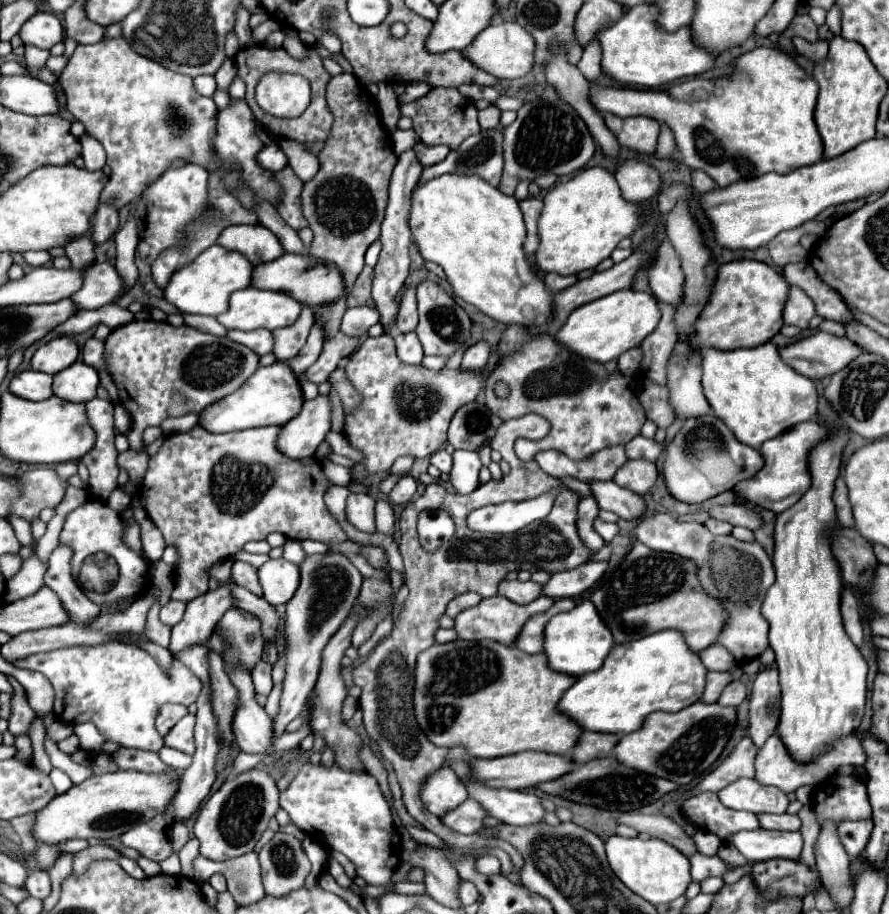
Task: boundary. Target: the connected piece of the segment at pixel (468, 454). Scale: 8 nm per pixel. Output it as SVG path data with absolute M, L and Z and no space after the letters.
M455 451L453 453L453 469L449 483L459 495L473 493L479 487L479 469L481 461L477 451Z

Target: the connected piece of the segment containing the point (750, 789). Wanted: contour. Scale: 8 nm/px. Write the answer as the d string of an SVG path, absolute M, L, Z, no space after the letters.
M739 779L717 795L725 807L751 813L785 813L789 805L789 799L781 789L765 787L755 779Z

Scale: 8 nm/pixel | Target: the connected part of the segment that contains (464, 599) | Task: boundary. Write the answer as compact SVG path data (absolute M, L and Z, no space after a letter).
M465 593L465 595L459 595L455 597L449 605L447 605L447 615L449 617L457 617L463 609L469 609L469 607L475 607L483 597L479 597L477 593Z

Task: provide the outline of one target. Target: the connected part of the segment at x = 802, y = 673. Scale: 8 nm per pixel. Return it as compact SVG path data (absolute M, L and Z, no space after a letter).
M831 433L811 455L811 489L775 521L775 583L767 589L761 613L769 621L769 645L777 655L781 685L781 719L777 735L789 755L799 763L811 763L823 755L833 741L855 735L867 695L867 661L847 637L839 617L839 595L843 589L837 561L831 553L825 529L837 519L833 507L833 485L841 467L845 433Z

